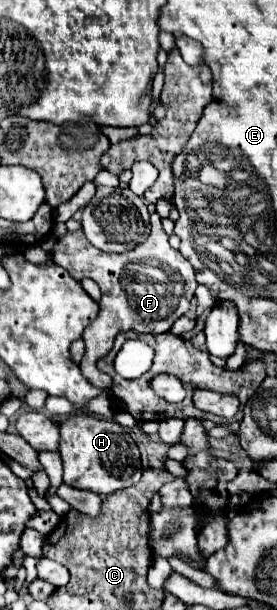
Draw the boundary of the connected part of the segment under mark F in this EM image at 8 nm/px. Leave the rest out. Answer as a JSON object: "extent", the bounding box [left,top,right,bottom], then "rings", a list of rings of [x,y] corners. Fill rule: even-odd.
{"extent":[51,212,197,390],"rings":[[[157,212],[151,214],[151,234],[149,238],[135,246],[135,250],[127,250],[121,254],[107,254],[91,246],[91,242],[85,238],[83,230],[67,232],[65,236],[57,238],[55,248],[51,250],[51,260],[65,268],[75,280],[91,278],[101,288],[101,300],[99,300],[99,314],[91,326],[83,332],[85,340],[85,356],[81,360],[81,370],[91,384],[99,386],[101,390],[111,388],[111,378],[97,370],[97,360],[105,358],[113,346],[113,340],[119,332],[169,332],[173,322],[183,316],[189,310],[189,302],[195,294],[197,280],[195,270],[187,258],[183,258],[177,250],[169,246],[167,234],[161,228],[161,218]],[[145,274],[167,274],[165,282],[149,282],[145,280]]]}

